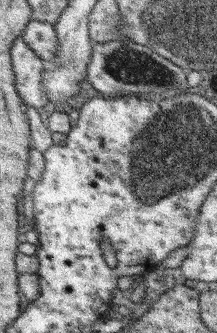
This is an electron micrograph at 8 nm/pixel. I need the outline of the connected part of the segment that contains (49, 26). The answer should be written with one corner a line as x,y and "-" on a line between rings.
32,20
24,38
44,60
54,60
59,52
59,36
54,23

